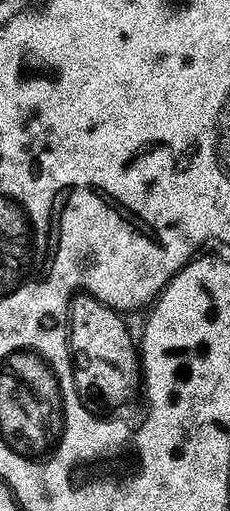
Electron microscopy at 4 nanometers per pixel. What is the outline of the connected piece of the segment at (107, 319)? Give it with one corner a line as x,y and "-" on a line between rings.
79,293
70,301
68,346
74,365
74,385
79,396
99,395
110,405
138,399
140,395
140,351
136,339
126,328
123,312
87,295

